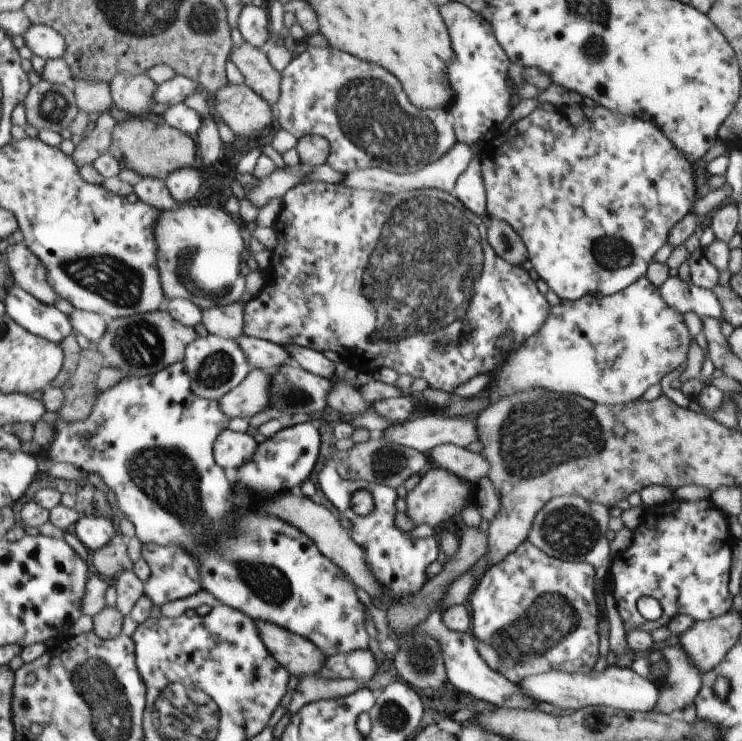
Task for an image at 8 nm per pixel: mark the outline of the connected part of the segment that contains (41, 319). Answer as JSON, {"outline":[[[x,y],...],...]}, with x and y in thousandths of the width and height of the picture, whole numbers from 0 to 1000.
{"outline":[[[26,385],[3,394],[7,422],[39,448],[84,463],[101,449],[94,426],[71,412],[55,408]]]}

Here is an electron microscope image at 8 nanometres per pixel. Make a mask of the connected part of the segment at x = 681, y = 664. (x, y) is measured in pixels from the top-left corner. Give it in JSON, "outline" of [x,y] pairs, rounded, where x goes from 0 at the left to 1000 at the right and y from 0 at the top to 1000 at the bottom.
{"outline":[[[914,869],[896,872],[891,881],[902,896],[902,907],[887,927],[888,937],[879,960],[914,966],[923,953],[935,950],[943,930],[942,904],[931,896]]]}

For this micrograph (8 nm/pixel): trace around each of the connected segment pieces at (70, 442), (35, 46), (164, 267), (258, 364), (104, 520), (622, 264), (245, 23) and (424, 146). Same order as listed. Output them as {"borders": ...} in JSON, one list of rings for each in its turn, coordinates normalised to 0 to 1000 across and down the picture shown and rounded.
{"borders":[[[[247,486],[232,491],[228,497],[204,505],[204,507],[182,507],[168,506],[144,526],[132,528],[128,548],[123,561],[117,567],[104,570],[90,570],[88,564],[78,563],[73,571],[75,583],[75,594],[66,605],[61,614],[74,623],[88,623],[96,626],[101,632],[106,632],[117,638],[132,640],[144,656],[156,668],[156,675],[162,688],[167,696],[181,709],[183,723],[191,734],[217,734],[217,737],[247,737],[249,742],[255,742],[255,748],[260,748],[260,753],[265,753],[265,758],[271,758],[271,785],[275,787],[275,795],[291,806],[301,816],[314,819],[338,831],[345,838],[364,839],[373,842],[384,850],[391,850],[398,856],[410,858],[425,869],[426,874],[433,877],[438,887],[441,884],[473,881],[476,877],[492,877],[495,874],[495,853],[489,848],[492,842],[492,823],[487,818],[487,812],[481,810],[481,802],[473,791],[473,784],[468,783],[460,775],[457,783],[457,767],[446,754],[438,753],[431,744],[427,742],[426,733],[420,730],[407,717],[398,713],[394,707],[379,702],[368,695],[352,694],[348,688],[336,688],[336,691],[322,691],[317,683],[317,667],[314,667],[314,652],[306,648],[302,632],[292,623],[288,614],[288,602],[296,586],[306,579],[311,561],[306,561],[298,553],[296,540],[282,540],[271,537],[259,524],[261,511],[259,506],[249,499],[249,489]]],[[[42,32],[39,40],[31,46],[34,61],[61,82],[86,78],[90,55],[74,38],[59,32]]],[[[253,273],[239,275],[235,281],[218,286],[210,308],[212,329],[216,337],[212,345],[217,381],[228,404],[255,404],[272,417],[310,412],[337,404],[330,391],[330,379],[338,370],[338,362],[336,362],[338,343],[334,337],[332,313],[319,301],[317,290],[306,287],[303,282],[298,283],[296,279],[291,281],[275,274],[263,278]]],[[[333,452],[319,456],[319,462],[334,479],[341,498],[371,505],[373,499],[379,499],[379,494],[384,494],[392,486],[389,472],[381,466]]],[[[128,694],[109,698],[108,703],[100,710],[98,718],[108,731],[124,746],[135,740],[142,740],[155,722],[159,713],[152,707],[152,698],[147,694]]],[[[784,139],[755,146],[756,148],[745,144],[741,151],[720,146],[706,159],[693,162],[683,177],[670,181],[670,186],[663,194],[651,193],[648,196],[644,215],[654,254],[654,286],[689,305],[705,325],[712,351],[716,354],[718,364],[724,367],[725,375],[733,378],[737,389],[755,405],[772,408],[786,401],[813,401],[830,395],[852,385],[858,375],[867,374],[883,340],[900,324],[906,305],[926,291],[931,275],[937,273],[937,251],[934,251],[934,235],[931,235],[929,216],[923,213],[922,208],[918,208],[918,204],[912,202],[911,197],[906,196],[906,192],[902,192],[900,185],[888,173],[880,170],[879,165],[856,159],[856,157],[832,154],[832,151],[815,148],[815,144],[807,142],[794,146]]],[[[330,7],[323,19],[321,40],[336,59],[357,65],[368,46],[363,12],[357,7]]],[[[412,61],[380,97],[379,130],[371,142],[379,173],[398,186],[435,184],[443,194],[438,221],[451,232],[511,225],[530,233],[557,233],[594,213],[613,192],[609,155],[601,147],[567,147],[550,131],[534,101],[450,63]]]]}

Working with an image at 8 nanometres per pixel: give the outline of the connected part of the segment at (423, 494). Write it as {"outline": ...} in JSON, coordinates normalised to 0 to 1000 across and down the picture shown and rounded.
{"outline":[[[578,626],[567,638],[562,656],[547,664],[546,696],[557,704],[557,710],[575,707],[582,714],[600,702],[609,699],[612,695],[620,695],[625,691],[635,677],[636,653],[632,653],[619,641],[611,640],[609,636],[600,634],[598,630]]]}

